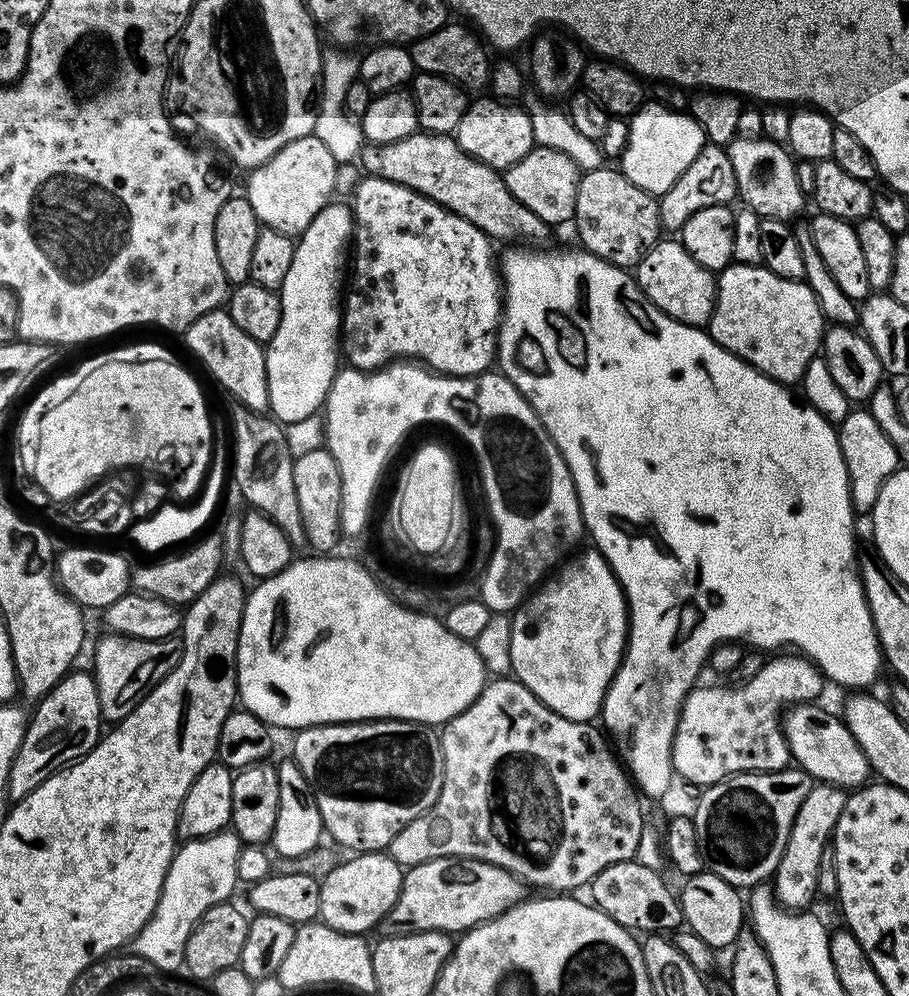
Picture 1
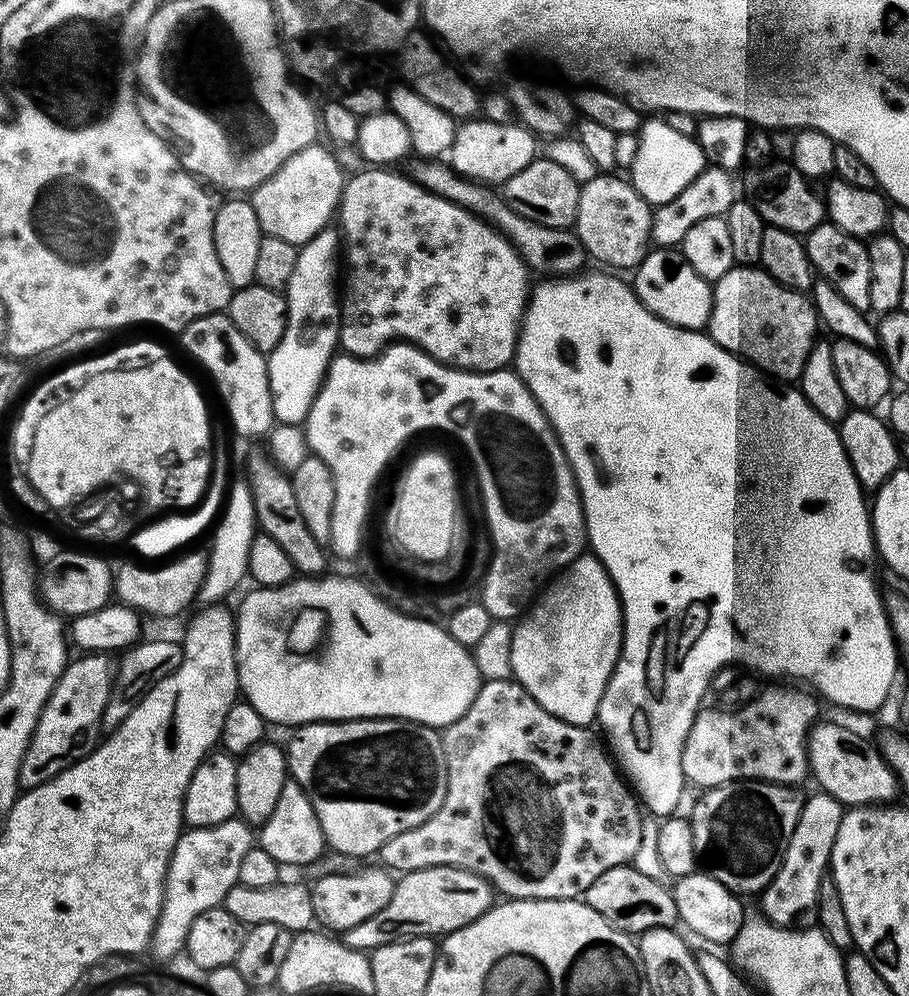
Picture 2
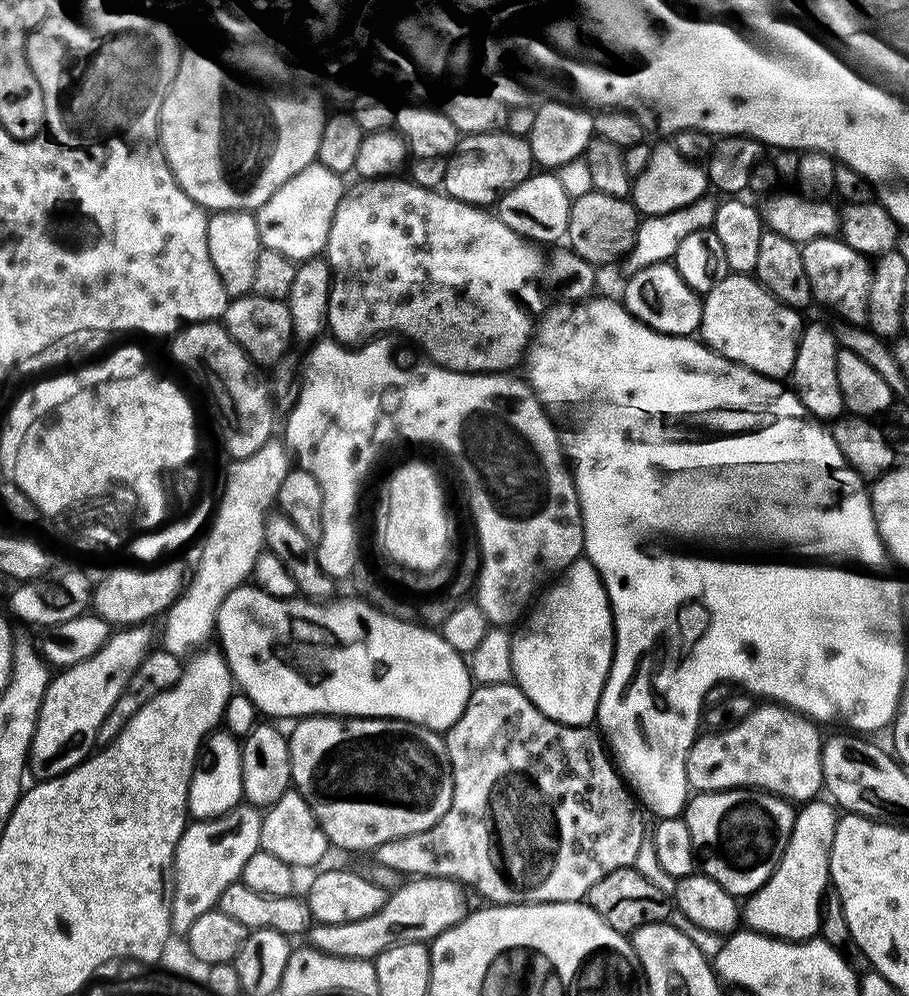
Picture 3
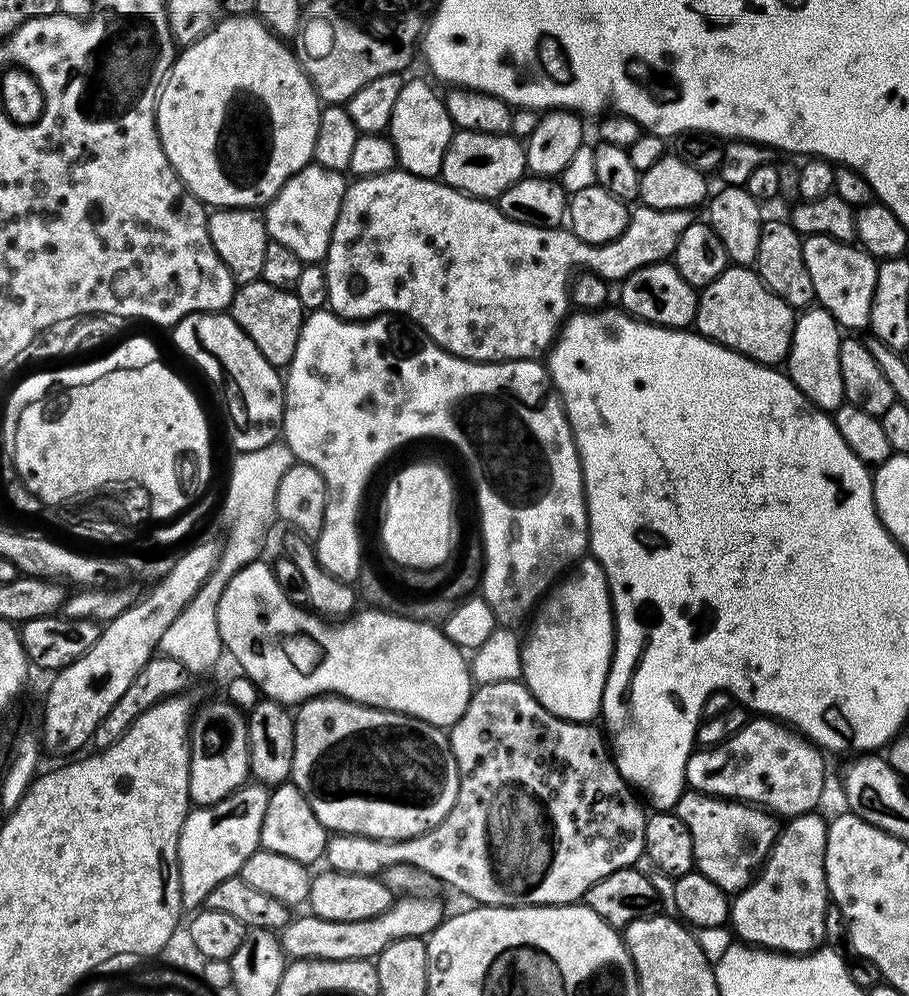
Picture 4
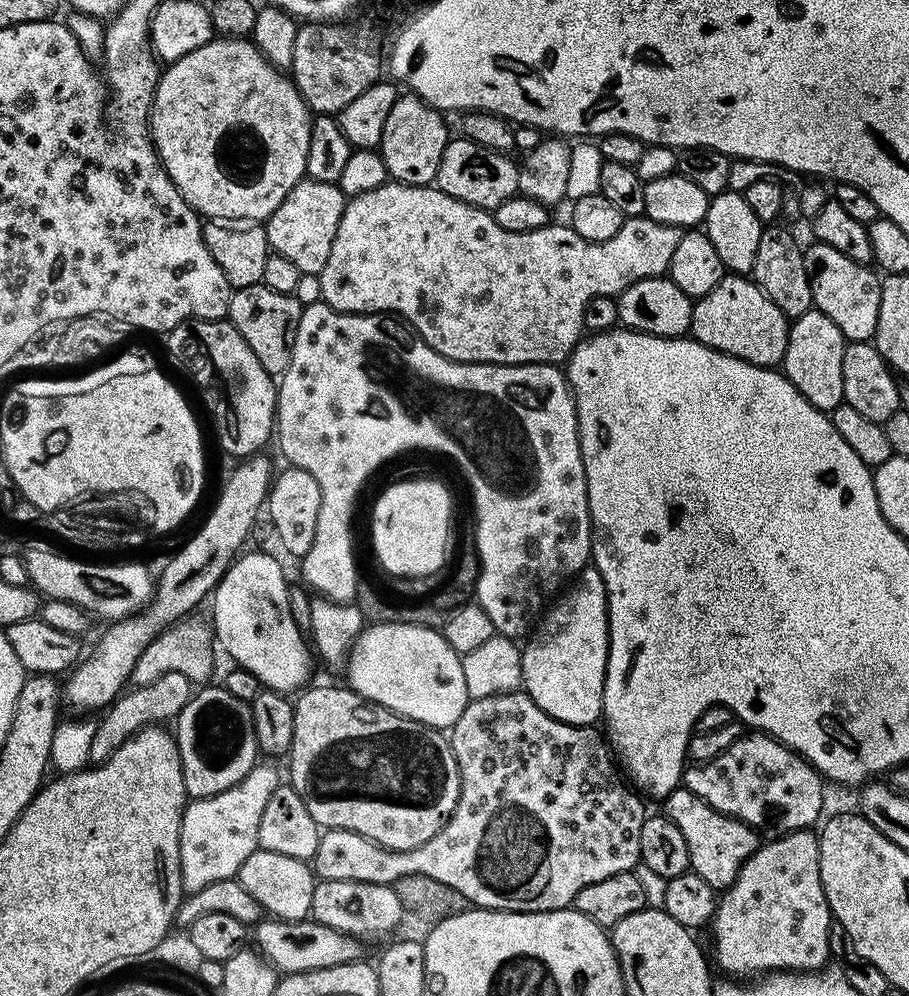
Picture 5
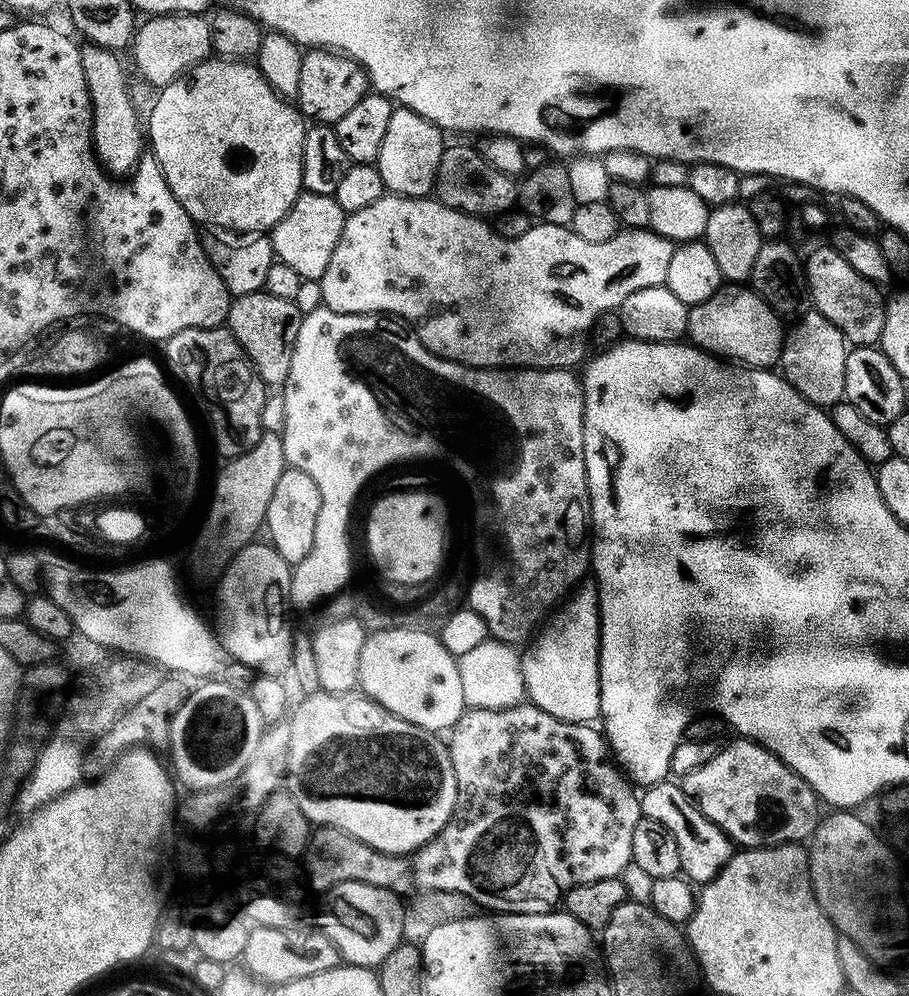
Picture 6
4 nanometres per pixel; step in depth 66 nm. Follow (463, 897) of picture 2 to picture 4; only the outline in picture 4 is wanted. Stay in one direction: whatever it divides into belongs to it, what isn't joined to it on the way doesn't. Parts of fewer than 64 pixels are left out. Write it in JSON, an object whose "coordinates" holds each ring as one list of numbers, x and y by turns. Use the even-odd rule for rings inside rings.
{"coordinates":[[404,896,393,899,392,905,372,920,358,922,334,922,323,920,311,914,289,919,287,926,281,928,278,937,285,957,292,960,325,960,326,962,346,962,347,960,372,960,398,938,427,938,446,911,436,900,428,896]]}

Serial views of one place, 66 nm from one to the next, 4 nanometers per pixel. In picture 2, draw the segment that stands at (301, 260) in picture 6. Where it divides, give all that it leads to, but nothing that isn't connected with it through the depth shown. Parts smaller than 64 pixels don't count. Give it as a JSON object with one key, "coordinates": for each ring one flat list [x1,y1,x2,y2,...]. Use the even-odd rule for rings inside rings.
{"coordinates":[[314,143,298,150,272,177,250,192,264,236,282,238,282,242,299,246,333,223,344,192,346,172,332,152,320,147]]}

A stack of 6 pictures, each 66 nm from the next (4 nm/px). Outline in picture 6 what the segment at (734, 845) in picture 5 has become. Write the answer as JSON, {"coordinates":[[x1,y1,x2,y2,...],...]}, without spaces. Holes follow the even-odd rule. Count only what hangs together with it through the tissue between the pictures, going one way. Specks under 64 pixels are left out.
{"coordinates":[[671,779,661,780,659,784,649,784,640,796,640,811,643,819,662,822,678,841,682,854,682,872,693,885,703,886,727,868,734,855,734,841,710,818,700,812,696,803,685,794,683,787]]}

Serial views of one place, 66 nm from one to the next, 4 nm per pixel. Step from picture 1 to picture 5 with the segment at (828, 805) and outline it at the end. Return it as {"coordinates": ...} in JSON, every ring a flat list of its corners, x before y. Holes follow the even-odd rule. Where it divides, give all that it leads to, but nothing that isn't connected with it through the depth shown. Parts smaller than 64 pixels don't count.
{"coordinates":[[815,831,789,832,761,843,742,866,738,878,716,901,710,931,716,939,714,964,732,978,752,978,755,972,815,972,830,960,828,939,834,921,820,877,820,837]]}

